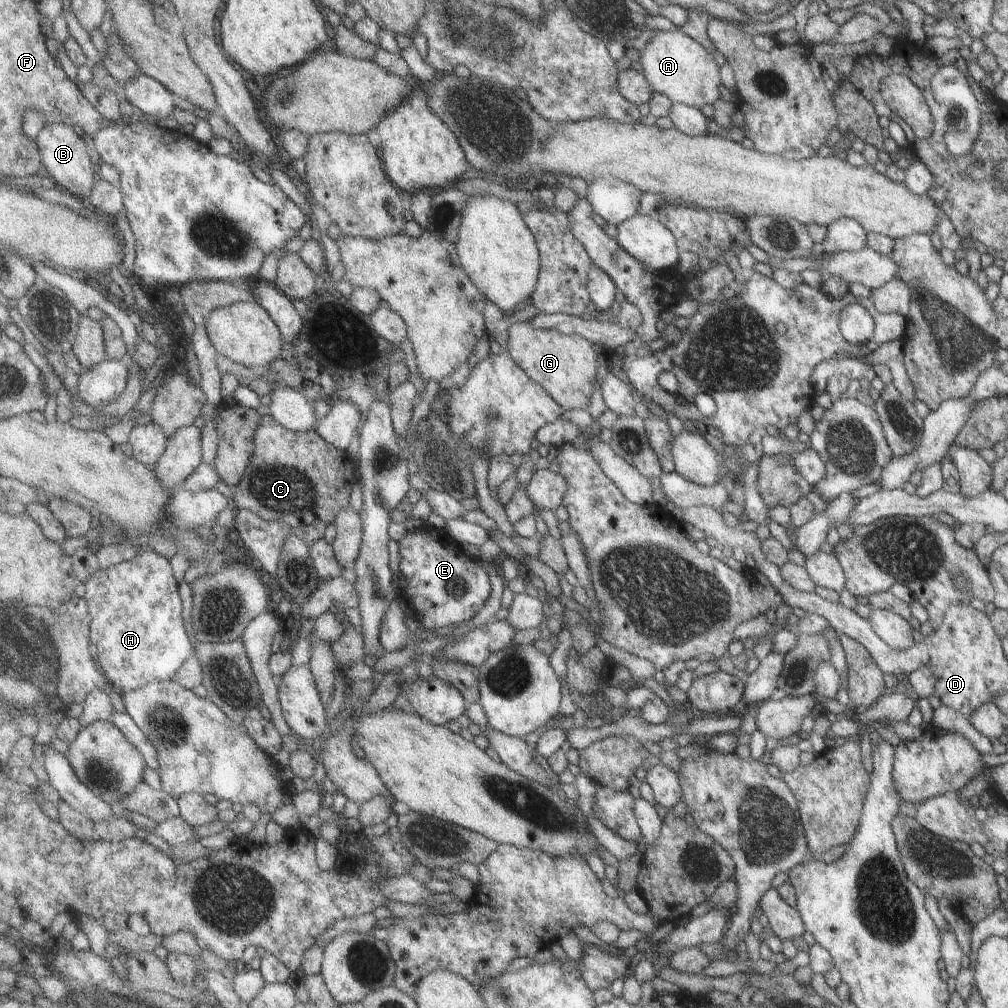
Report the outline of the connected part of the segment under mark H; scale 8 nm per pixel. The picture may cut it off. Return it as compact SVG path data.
M147 547L133 558L108 569L99 569L85 583L85 596L92 614L91 642L98 652L96 661L105 671L115 688L134 691L151 681L169 681L191 658L193 645L183 622L183 600L179 596L179 584L173 576L171 562Z

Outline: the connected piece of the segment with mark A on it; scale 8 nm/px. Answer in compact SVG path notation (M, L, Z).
M680 29L657 30L656 35L639 51L643 72L654 91L666 94L675 103L683 103L698 109L705 104L714 105L721 98L721 67L713 54L700 42L693 40Z

